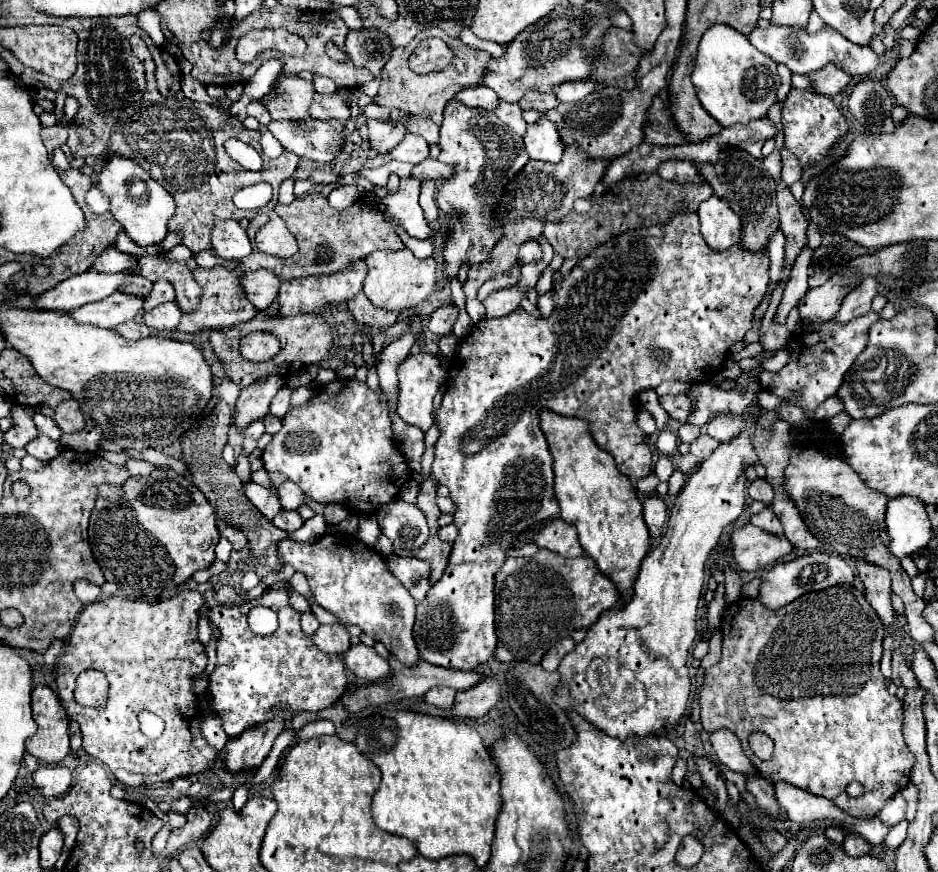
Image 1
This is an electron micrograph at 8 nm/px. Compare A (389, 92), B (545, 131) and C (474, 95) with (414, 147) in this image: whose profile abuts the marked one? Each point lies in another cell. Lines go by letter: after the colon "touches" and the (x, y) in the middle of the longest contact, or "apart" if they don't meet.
A: apart
B: apart
C: apart

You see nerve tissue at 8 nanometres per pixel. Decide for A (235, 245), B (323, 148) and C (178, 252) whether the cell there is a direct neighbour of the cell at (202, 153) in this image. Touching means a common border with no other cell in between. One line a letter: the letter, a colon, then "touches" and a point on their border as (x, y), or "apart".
A: touches (213, 228)
B: touches (293, 153)
C: touches (187, 247)

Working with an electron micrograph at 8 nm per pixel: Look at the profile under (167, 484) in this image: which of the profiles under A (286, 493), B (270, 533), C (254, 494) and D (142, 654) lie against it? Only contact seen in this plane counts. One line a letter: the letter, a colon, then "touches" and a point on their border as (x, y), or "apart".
A: apart
B: touches (203, 495)
C: apart
D: touches (147, 601)

